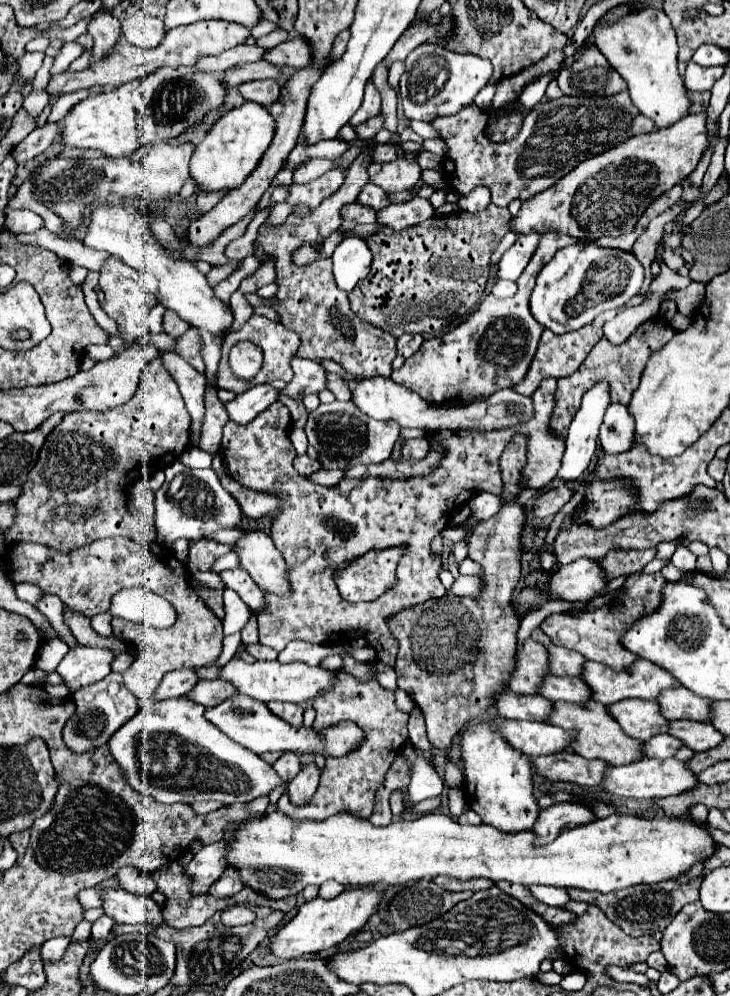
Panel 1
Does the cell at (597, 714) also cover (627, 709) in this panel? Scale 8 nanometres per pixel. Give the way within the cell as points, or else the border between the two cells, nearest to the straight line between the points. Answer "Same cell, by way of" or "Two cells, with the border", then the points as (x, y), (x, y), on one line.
Two cells, with the border (607, 707), (608, 714), (614, 717), (614, 720), (618, 722), (619, 727), (622, 728), (626, 736), (643, 741)

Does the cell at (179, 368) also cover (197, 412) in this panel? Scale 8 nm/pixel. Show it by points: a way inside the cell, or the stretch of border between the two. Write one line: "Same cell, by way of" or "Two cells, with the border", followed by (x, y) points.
Same cell, by way of (189, 390)

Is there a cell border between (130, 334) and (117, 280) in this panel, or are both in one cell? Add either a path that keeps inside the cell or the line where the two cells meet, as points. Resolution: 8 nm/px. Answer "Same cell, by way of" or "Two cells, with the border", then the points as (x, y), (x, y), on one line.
Same cell, by way of (126, 307)

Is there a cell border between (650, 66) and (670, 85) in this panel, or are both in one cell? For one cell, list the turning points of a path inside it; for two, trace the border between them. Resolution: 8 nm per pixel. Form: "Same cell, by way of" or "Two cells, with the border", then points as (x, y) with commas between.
Same cell, by way of (659, 74)

